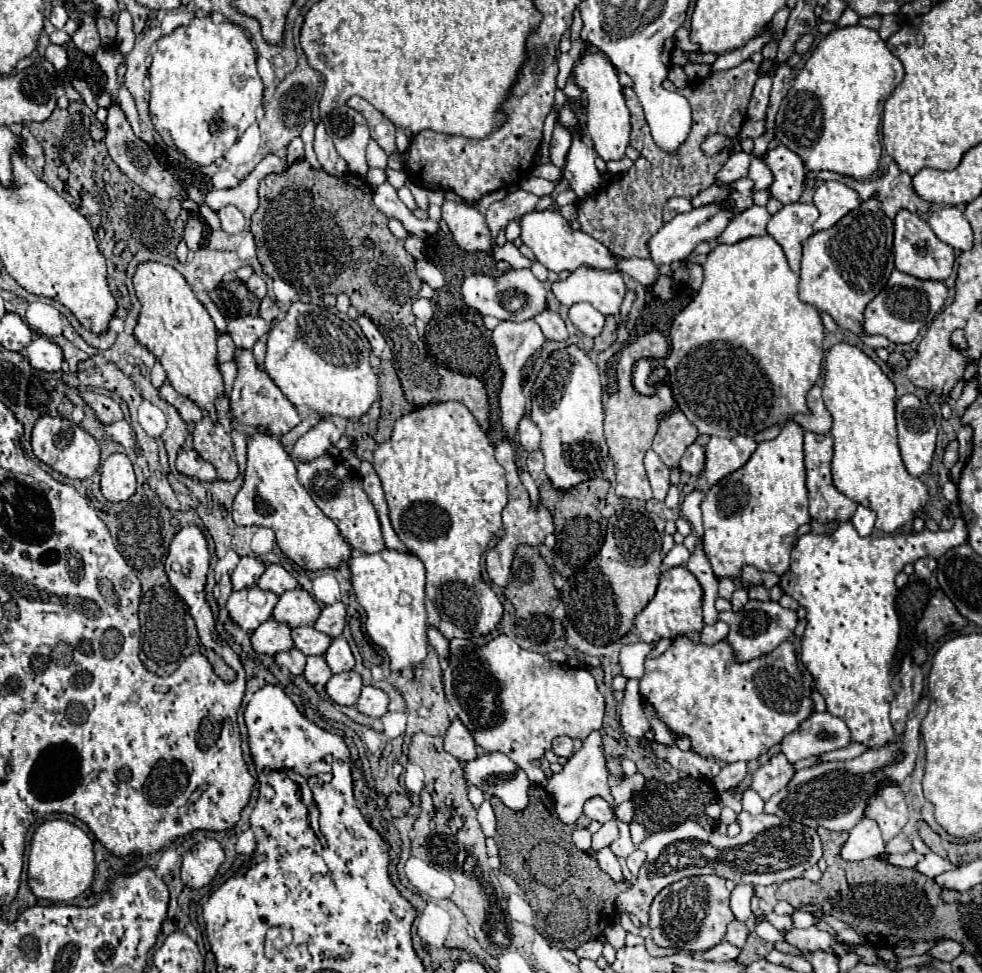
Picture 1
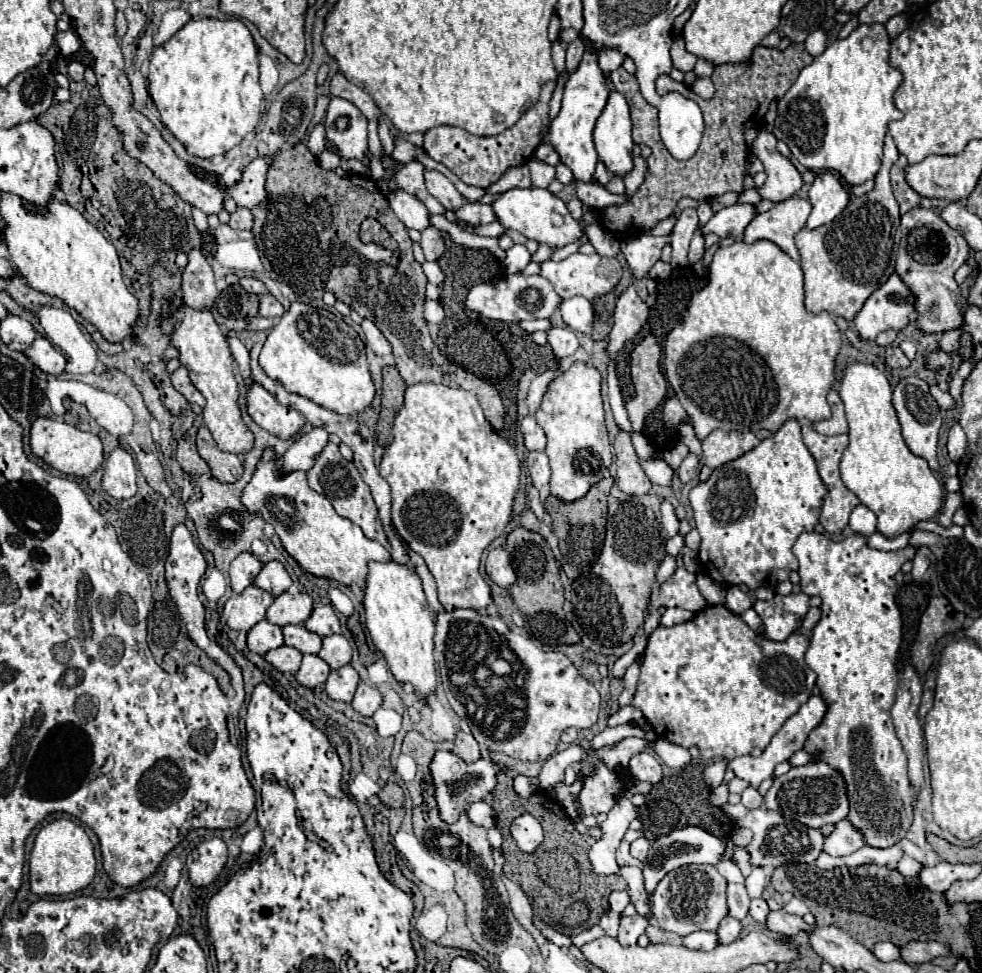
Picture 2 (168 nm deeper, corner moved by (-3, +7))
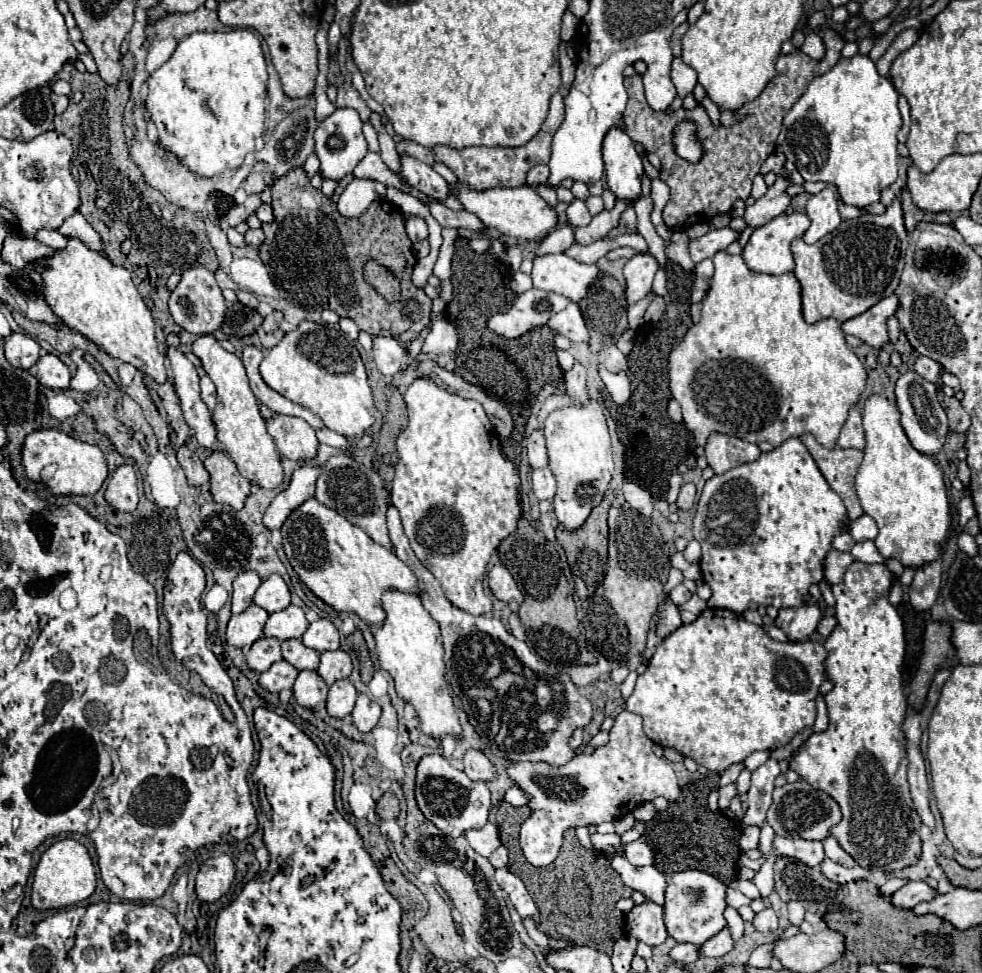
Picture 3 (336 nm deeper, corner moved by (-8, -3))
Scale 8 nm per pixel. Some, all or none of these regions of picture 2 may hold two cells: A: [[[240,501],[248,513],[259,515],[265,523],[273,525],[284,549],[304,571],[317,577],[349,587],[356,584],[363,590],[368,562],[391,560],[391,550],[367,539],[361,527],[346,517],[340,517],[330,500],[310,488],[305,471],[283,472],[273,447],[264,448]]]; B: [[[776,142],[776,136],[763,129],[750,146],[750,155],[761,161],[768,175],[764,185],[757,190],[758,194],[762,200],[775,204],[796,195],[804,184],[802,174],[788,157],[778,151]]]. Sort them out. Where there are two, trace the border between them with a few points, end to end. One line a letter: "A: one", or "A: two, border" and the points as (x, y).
A: one
B: one

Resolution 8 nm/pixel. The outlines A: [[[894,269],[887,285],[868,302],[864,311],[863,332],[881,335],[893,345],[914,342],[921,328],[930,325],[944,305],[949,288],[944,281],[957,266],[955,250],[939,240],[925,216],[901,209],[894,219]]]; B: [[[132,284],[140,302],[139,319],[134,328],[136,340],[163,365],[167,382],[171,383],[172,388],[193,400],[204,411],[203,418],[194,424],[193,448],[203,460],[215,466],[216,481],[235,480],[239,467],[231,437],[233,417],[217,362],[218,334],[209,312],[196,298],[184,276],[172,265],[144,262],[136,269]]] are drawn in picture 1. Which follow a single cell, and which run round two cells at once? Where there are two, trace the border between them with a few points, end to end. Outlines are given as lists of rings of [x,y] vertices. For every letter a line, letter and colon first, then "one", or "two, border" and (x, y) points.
A: two, border (894, 269), (896, 268), (920, 279), (943, 281)
B: two, border (225, 395), (223, 394), (214, 402), (216, 420), (205, 414)

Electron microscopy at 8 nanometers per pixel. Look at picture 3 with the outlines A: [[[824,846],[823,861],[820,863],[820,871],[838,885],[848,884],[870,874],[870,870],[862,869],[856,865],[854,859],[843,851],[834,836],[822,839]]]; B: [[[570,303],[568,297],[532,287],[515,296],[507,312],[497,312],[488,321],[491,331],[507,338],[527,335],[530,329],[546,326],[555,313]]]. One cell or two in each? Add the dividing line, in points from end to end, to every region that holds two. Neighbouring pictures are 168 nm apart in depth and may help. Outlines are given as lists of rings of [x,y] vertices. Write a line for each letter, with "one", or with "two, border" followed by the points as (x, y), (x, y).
A: two, border (825, 858), (828, 857), (848, 867), (856, 865)
B: one

